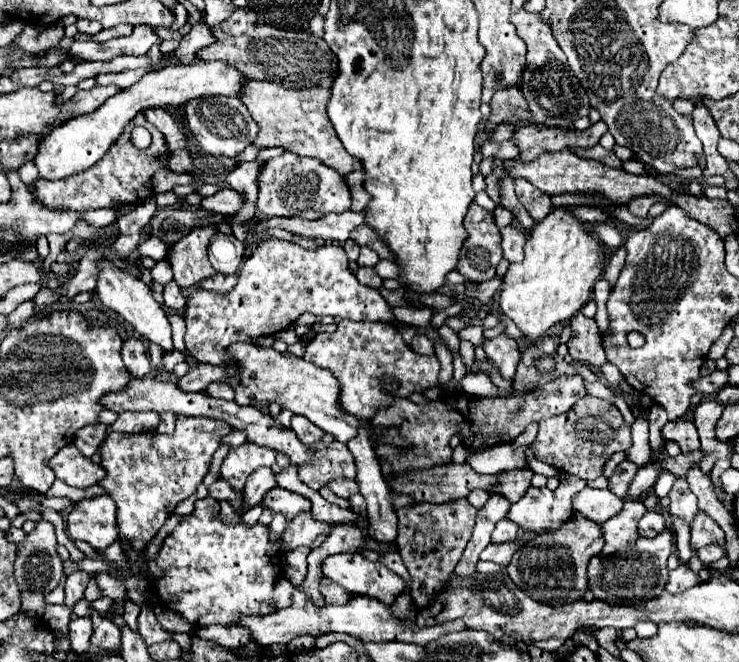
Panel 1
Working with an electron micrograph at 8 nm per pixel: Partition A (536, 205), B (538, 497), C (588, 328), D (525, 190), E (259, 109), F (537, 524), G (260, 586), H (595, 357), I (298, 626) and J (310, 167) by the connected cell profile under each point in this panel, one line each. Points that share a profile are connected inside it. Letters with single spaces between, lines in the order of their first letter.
A D
B F
C H
E
G
I
J

